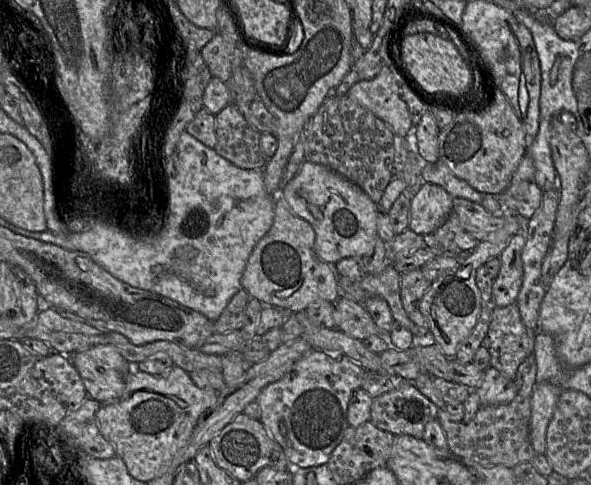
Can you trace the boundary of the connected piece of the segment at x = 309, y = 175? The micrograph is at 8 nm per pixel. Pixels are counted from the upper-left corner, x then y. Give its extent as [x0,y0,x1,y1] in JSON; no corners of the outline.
[281,161,378,265]

